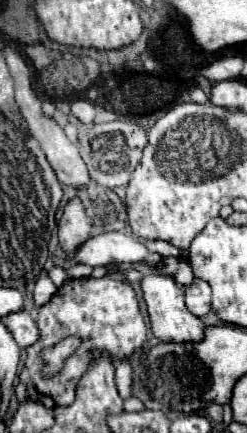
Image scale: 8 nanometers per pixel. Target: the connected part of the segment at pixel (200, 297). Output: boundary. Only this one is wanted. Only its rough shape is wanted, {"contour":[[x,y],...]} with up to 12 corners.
{"contour":[[203,280],[185,288],[187,310],[199,318],[211,310],[211,288]]}

